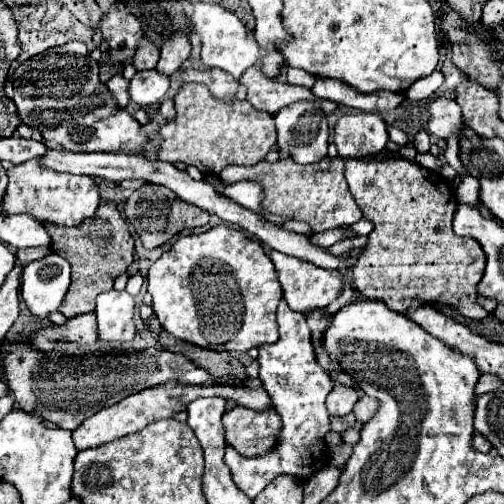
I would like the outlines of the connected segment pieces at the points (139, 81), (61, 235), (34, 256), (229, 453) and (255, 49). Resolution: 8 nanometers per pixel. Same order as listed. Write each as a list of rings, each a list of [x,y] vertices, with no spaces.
[[[154,69],[152,71],[138,71],[134,75],[134,79],[130,81],[128,95],[130,95],[130,101],[136,103],[138,107],[150,109],[164,99],[168,85],[170,85],[168,79],[160,77],[160,73],[156,73]]]
[[[102,201],[96,217],[92,217],[92,221],[84,221],[80,229],[56,229],[56,225],[48,225],[46,229],[52,237],[52,251],[72,265],[72,285],[68,289],[64,305],[58,311],[68,319],[92,313],[96,297],[104,291],[110,291],[114,279],[120,273],[126,273],[126,269],[134,261],[134,239],[128,231],[126,221],[120,217],[112,201]]]
[[[22,247],[22,249],[18,249],[16,257],[18,257],[18,259],[24,259],[25,265],[29,262],[40,259],[40,257],[44,257],[48,251],[50,251],[50,249],[40,249],[40,247]]]
[[[286,299],[278,305],[278,331],[280,339],[272,345],[260,345],[260,381],[268,395],[272,397],[272,405],[282,417],[282,441],[278,447],[264,457],[242,457],[230,445],[226,445],[224,463],[230,467],[232,481],[238,489],[242,489],[248,497],[256,497],[276,475],[292,475],[300,481],[312,477],[312,473],[320,471],[328,463],[328,451],[322,443],[324,435],[330,431],[328,427],[328,411],[326,411],[326,395],[332,391],[334,383],[330,375],[322,369],[316,359],[316,353],[310,343],[310,329],[306,325],[304,313],[296,313],[288,307]]]
[[[200,1],[200,3],[192,3],[192,15],[190,15],[192,27],[194,31],[200,35],[202,39],[202,61],[206,67],[218,67],[226,73],[230,73],[232,77],[240,79],[242,71],[248,69],[248,65],[254,65],[254,61],[262,59],[264,61],[264,71],[270,77],[278,75],[278,65],[282,65],[282,57],[280,53],[276,53],[274,49],[260,49],[252,37],[252,31],[246,29],[246,25],[228,9],[224,9],[222,5],[218,5],[216,1]]]

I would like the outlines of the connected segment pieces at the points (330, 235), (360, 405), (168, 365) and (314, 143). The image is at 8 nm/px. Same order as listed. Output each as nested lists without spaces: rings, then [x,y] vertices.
[[[337,228],[315,233],[310,237],[310,240],[315,245],[329,248],[340,240],[352,238],[354,236],[356,236],[356,234],[353,231],[350,231],[350,229]]]
[[[368,395],[360,397],[358,403],[354,405],[354,415],[360,423],[366,423],[376,411],[378,411],[378,401],[374,397],[368,397]]]
[[[14,347],[4,359],[4,371],[18,407],[24,411],[38,411],[42,417],[46,417],[46,421],[70,431],[74,431],[86,417],[98,413],[102,407],[116,405],[124,397],[142,389],[150,389],[168,381],[178,381],[182,385],[200,385],[210,381],[210,375],[186,357],[156,347],[94,355],[44,355],[34,349]]]
[[[296,103],[280,109],[274,115],[276,121],[276,133],[278,133],[278,147],[282,153],[288,153],[296,163],[316,163],[326,157],[330,127],[326,121],[326,115],[322,113],[320,105],[316,103]]]

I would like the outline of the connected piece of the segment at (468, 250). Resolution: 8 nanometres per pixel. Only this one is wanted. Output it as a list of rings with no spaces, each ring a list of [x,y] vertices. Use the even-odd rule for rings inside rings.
[[[346,159],[346,181],[350,193],[354,195],[364,219],[374,223],[374,231],[368,235],[368,243],[360,253],[356,265],[352,267],[354,287],[362,297],[384,299],[384,303],[402,315],[418,309],[424,303],[444,303],[456,307],[462,315],[470,319],[484,319],[488,311],[476,305],[476,285],[482,279],[486,267],[486,255],[476,239],[458,237],[452,231],[452,217],[456,211],[456,193],[450,189],[448,181],[436,171],[424,169],[422,165],[404,159]]]

